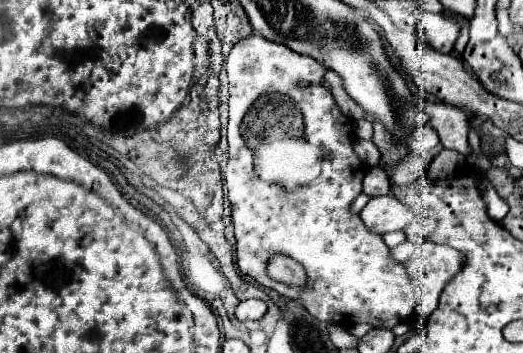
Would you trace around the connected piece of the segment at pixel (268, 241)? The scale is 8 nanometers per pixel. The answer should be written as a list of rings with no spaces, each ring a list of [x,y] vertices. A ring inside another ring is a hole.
[[[250,35],[230,51],[226,71],[230,83],[230,121],[228,165],[224,177],[232,205],[238,269],[260,285],[276,289],[280,295],[300,299],[310,315],[326,323],[370,323],[374,327],[392,329],[406,321],[416,307],[406,263],[416,257],[418,245],[427,241],[414,241],[404,229],[406,240],[395,247],[388,247],[383,235],[370,233],[362,219],[352,213],[352,201],[362,193],[366,165],[352,149],[352,121],[340,111],[332,93],[320,85],[326,67],[320,61],[290,51],[262,35]],[[304,81],[308,85],[300,87]],[[274,253],[288,255],[304,267],[308,275],[306,287],[286,285],[268,277],[266,265]]]

